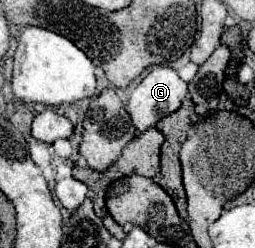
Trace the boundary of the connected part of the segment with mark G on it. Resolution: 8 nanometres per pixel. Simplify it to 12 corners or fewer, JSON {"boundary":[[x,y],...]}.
{"boundary":[[156,65],[125,106],[137,132],[179,110],[187,82]]}

